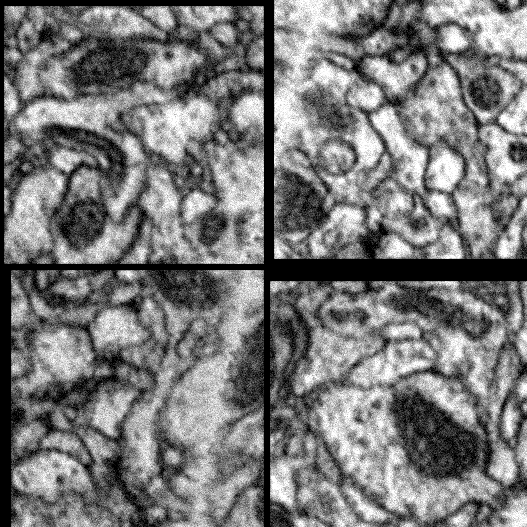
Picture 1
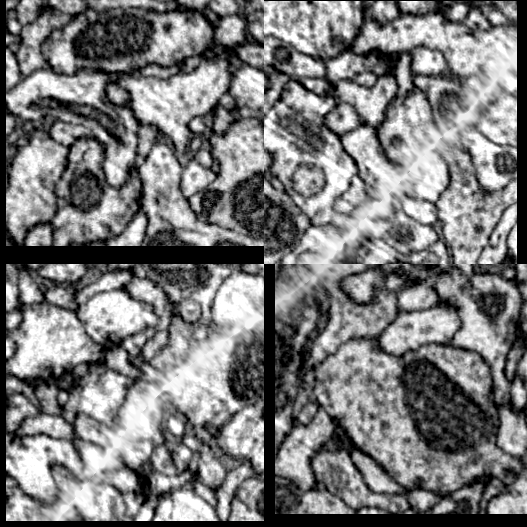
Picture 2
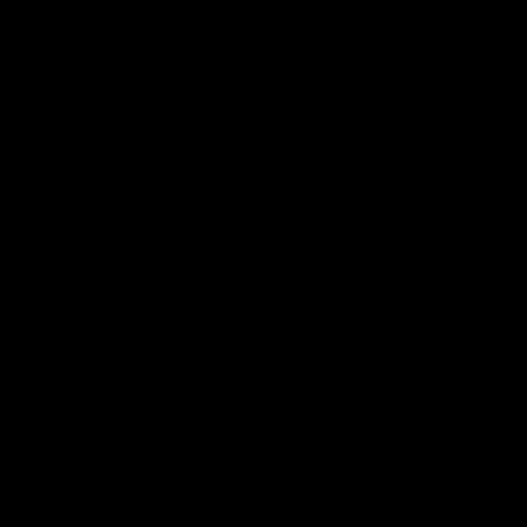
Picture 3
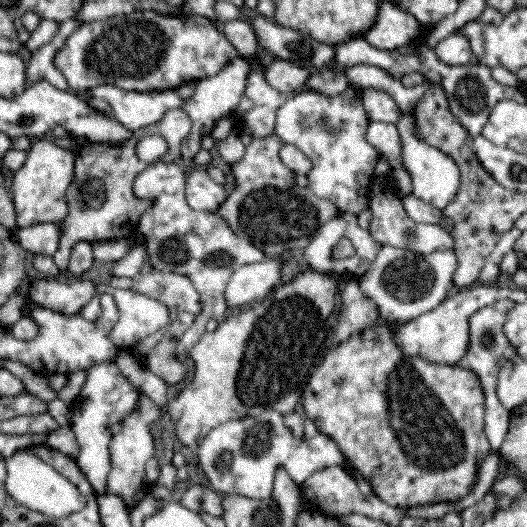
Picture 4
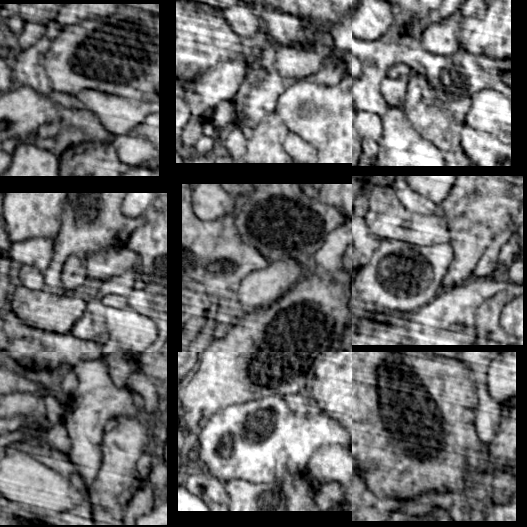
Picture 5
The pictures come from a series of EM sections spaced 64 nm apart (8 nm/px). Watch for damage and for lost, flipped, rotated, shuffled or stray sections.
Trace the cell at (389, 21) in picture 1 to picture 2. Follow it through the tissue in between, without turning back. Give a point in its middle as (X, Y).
(491, 56)

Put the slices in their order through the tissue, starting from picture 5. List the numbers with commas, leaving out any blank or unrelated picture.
5, 4, 2, 1

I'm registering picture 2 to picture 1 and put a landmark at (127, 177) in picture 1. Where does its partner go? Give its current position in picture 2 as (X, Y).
(125, 150)

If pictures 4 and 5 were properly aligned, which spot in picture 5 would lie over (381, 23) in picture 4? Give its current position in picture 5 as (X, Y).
(364, 13)

